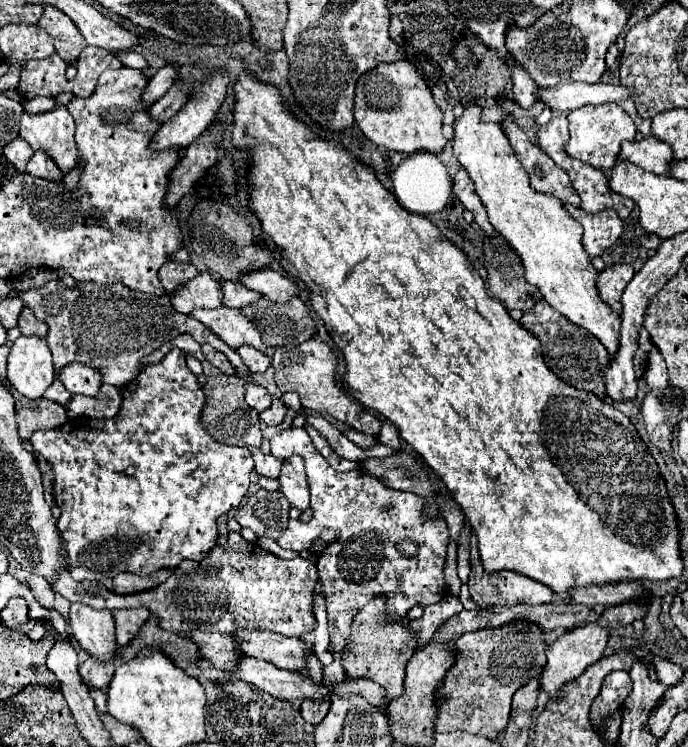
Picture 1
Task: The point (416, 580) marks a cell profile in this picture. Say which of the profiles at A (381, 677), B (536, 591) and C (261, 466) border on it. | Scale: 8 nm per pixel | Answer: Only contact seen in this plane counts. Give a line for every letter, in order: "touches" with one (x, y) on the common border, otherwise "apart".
A: touches (364, 606)
B: apart
C: touches (276, 457)

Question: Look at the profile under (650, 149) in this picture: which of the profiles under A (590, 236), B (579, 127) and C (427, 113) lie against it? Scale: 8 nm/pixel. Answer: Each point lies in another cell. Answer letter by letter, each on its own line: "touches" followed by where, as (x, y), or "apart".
A: apart
B: touches (622, 144)
C: apart

